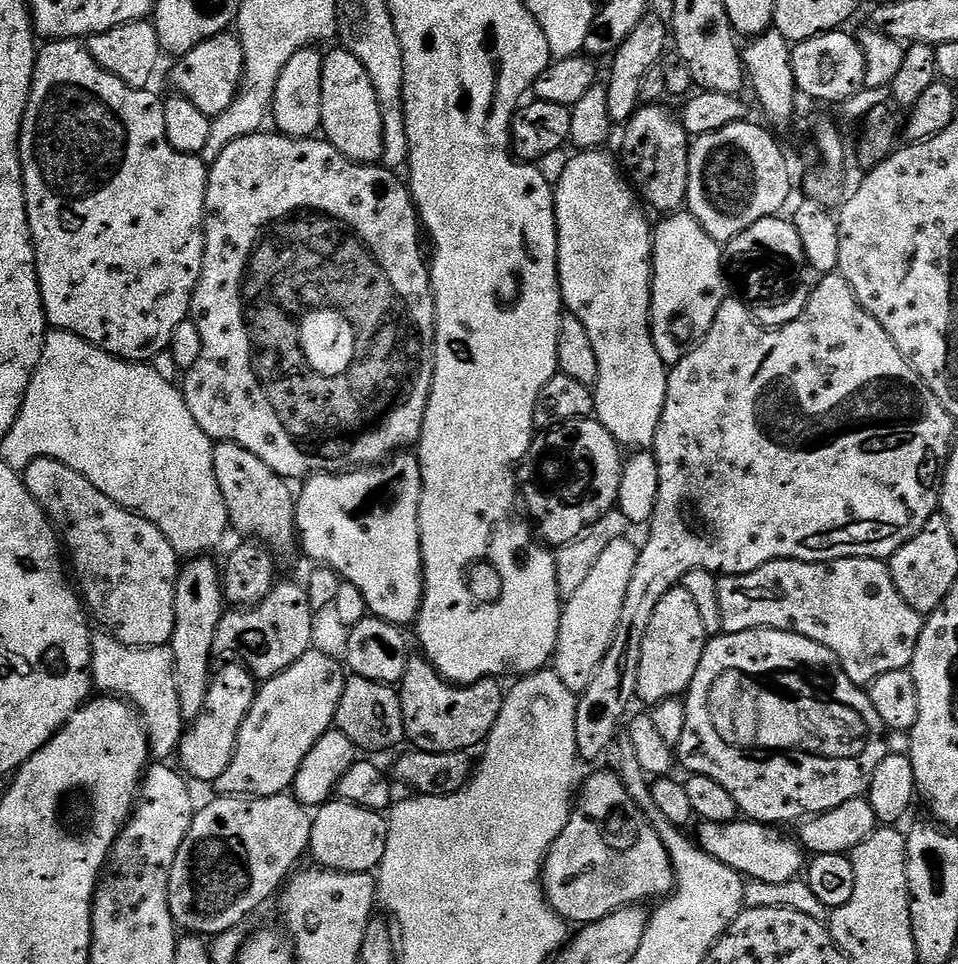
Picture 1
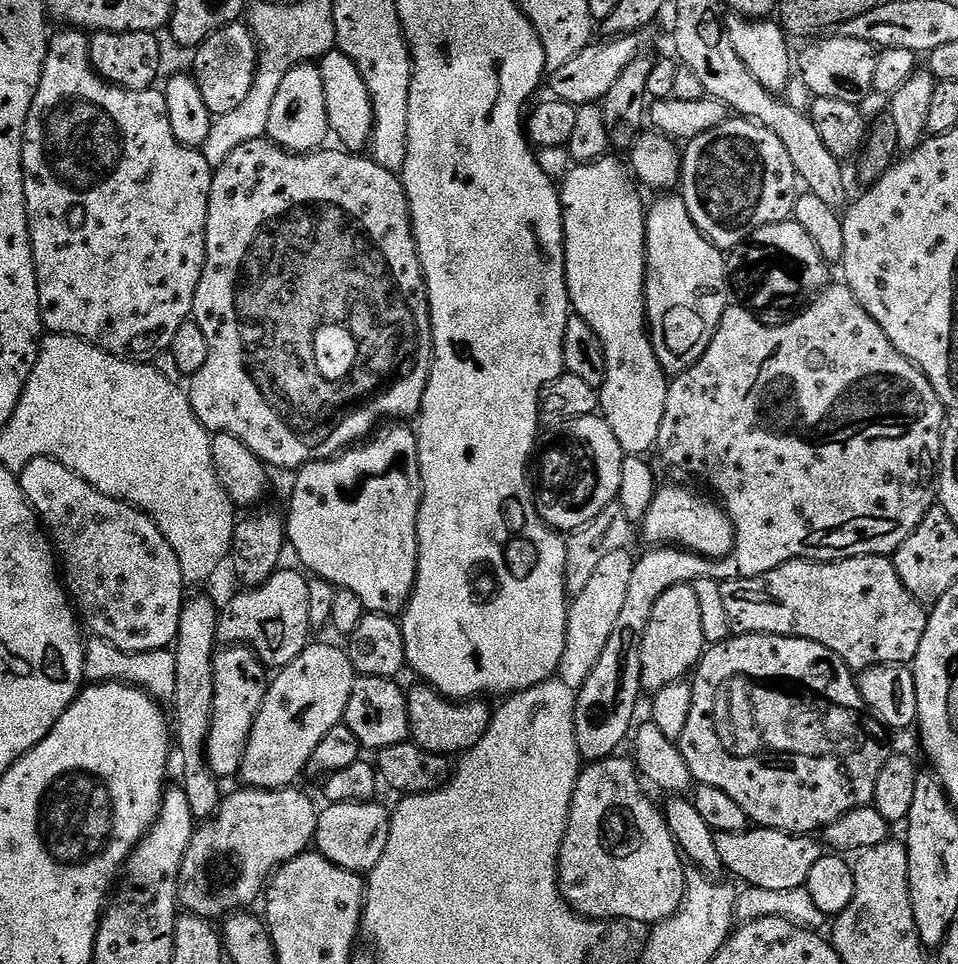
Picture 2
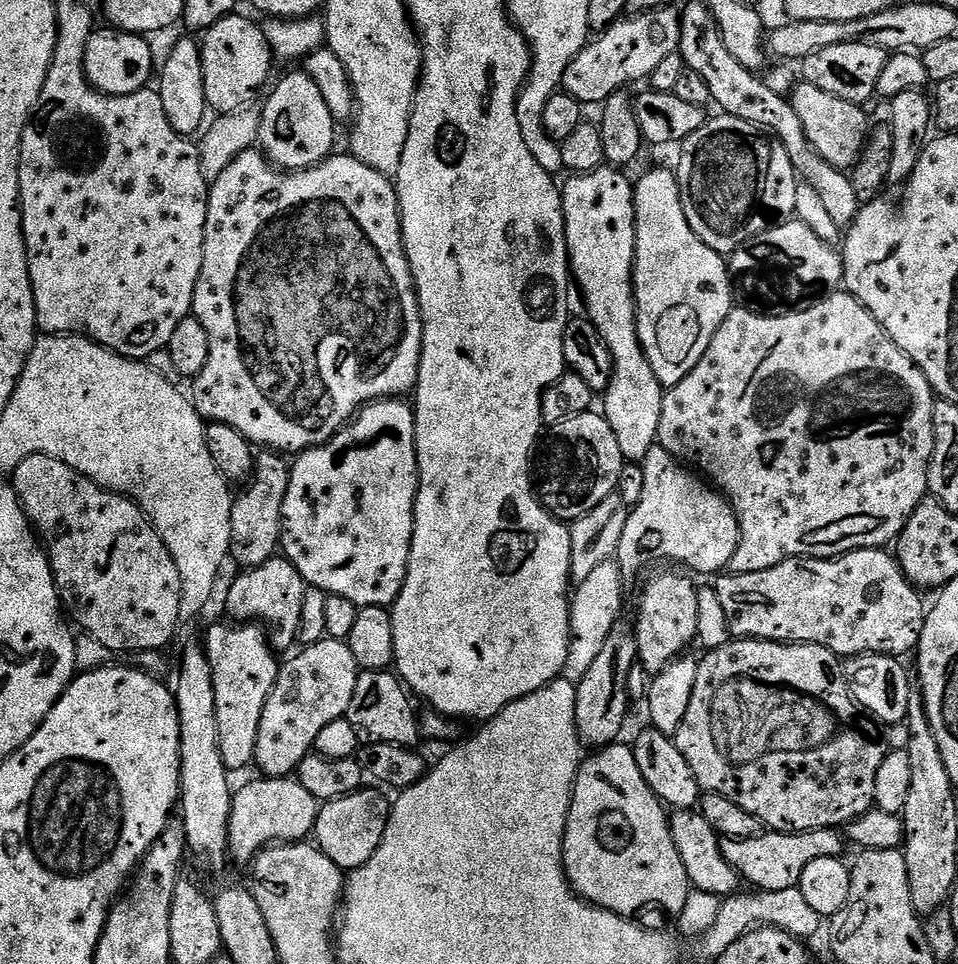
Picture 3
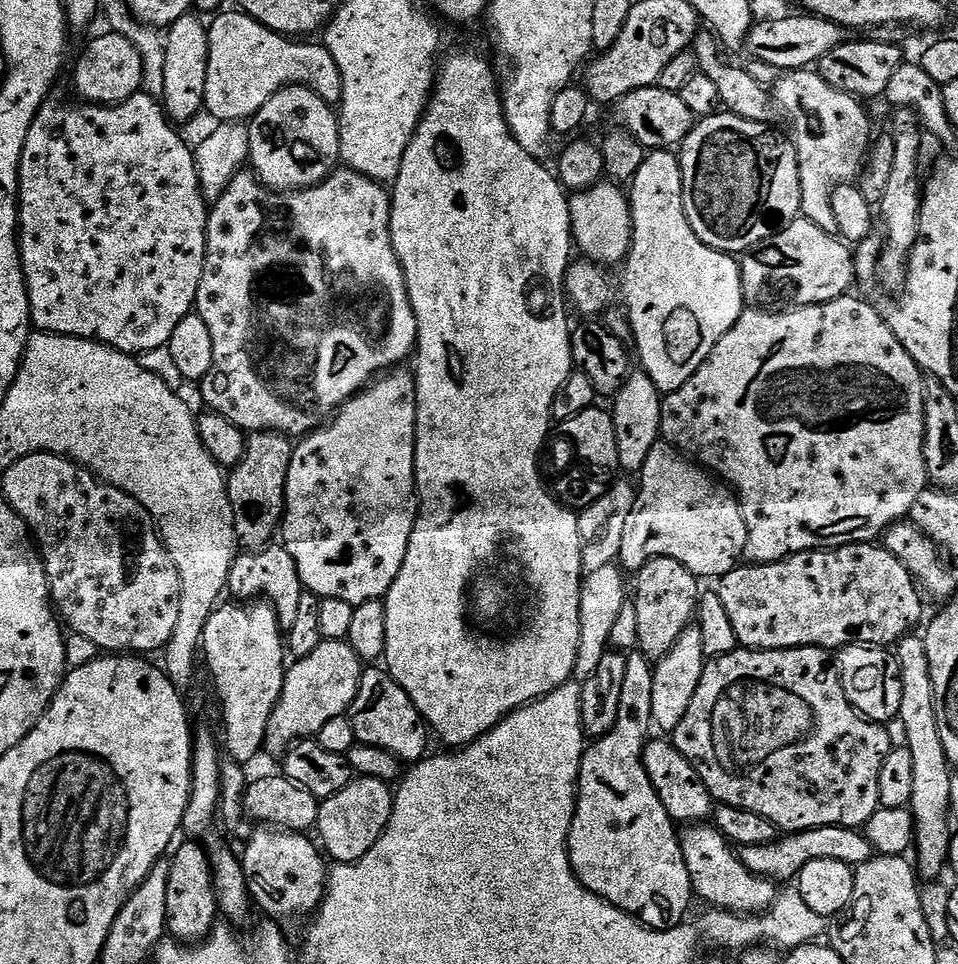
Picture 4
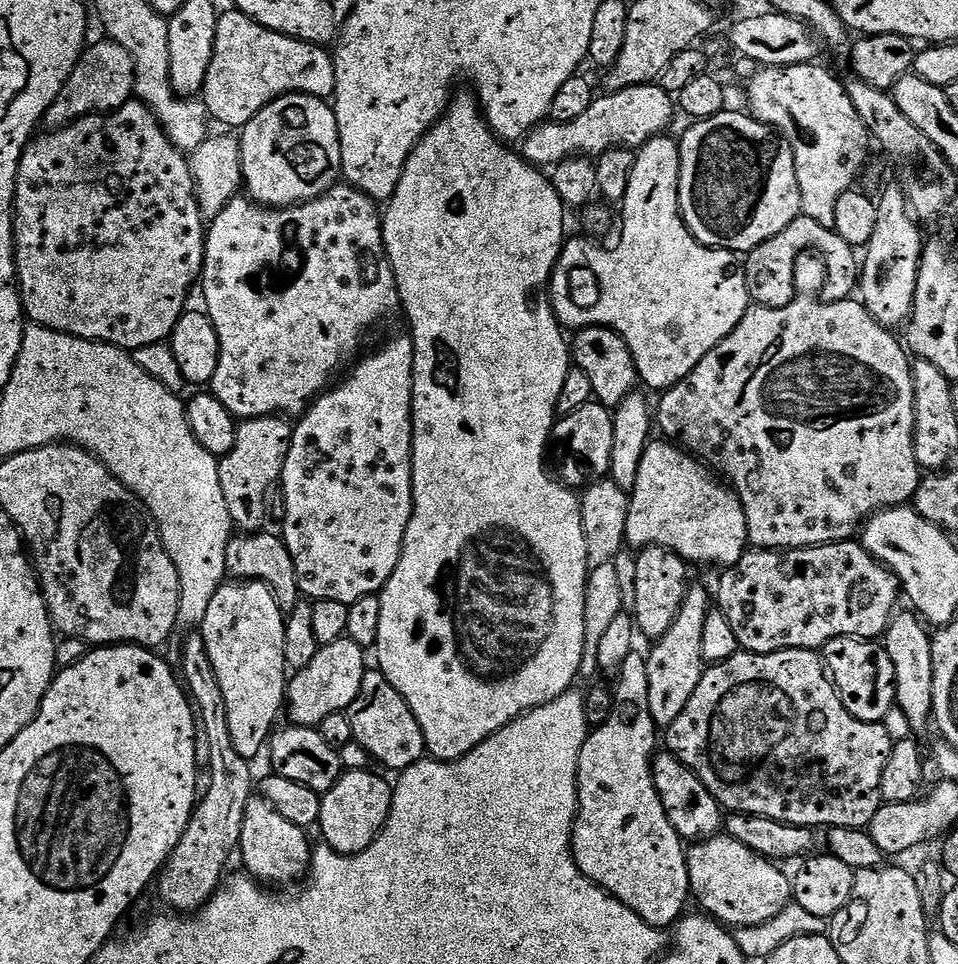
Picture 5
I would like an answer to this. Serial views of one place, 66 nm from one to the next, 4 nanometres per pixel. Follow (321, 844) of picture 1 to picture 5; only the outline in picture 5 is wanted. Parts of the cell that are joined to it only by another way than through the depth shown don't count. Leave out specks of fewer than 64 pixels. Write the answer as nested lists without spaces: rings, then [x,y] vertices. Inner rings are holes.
[[[345,771],[340,781],[329,792],[323,793],[318,829],[324,835],[323,843],[340,856],[353,856],[371,846],[390,814],[393,785],[372,771]]]

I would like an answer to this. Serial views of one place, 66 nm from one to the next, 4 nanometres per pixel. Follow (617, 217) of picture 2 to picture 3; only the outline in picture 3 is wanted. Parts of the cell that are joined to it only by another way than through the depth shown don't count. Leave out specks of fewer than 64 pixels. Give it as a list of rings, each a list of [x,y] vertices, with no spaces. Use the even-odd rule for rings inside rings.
[[[601,166],[593,172],[581,172],[571,177],[568,185],[563,185],[564,233],[568,243],[568,262],[574,284],[584,295],[584,308],[587,319],[602,334],[602,342],[610,350],[612,377],[608,391],[603,393],[602,414],[610,422],[622,446],[625,461],[641,462],[647,451],[657,443],[658,422],[662,418],[662,402],[666,391],[654,378],[650,362],[640,345],[636,329],[636,293],[632,283],[632,269],[636,266],[636,193],[633,181],[624,177],[625,173],[615,166]]]

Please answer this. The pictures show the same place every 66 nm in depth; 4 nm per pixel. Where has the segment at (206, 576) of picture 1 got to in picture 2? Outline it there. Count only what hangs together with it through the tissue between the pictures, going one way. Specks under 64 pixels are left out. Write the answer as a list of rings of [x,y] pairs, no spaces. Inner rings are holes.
[[[196,596],[187,601],[185,603],[184,609],[182,610],[182,614],[180,615],[180,621],[178,622],[178,634],[176,635],[176,642],[174,645],[174,651],[176,653],[176,665],[178,666],[178,682],[174,686],[174,698],[170,702],[170,708],[172,708],[172,714],[170,710],[171,719],[174,721],[174,744],[180,747],[180,760],[184,763],[184,781],[182,781],[182,787],[184,789],[184,793],[186,794],[186,798],[190,804],[190,810],[192,811],[193,817],[197,821],[203,822],[216,814],[217,808],[220,807],[220,801],[222,799],[222,791],[220,792],[220,788],[218,785],[217,777],[212,775],[212,771],[208,768],[208,762],[206,759],[206,749],[208,746],[208,730],[210,728],[210,722],[212,721],[212,707],[214,706],[214,662],[212,661],[213,656],[216,655],[218,651],[218,641],[216,638],[216,618],[218,615],[217,605],[212,605],[210,601],[207,600],[204,596]]]

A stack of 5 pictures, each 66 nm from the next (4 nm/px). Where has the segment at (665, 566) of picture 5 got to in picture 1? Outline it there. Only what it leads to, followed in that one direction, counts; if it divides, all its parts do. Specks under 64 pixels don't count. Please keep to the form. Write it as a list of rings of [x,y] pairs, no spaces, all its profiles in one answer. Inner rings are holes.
[[[683,586],[668,591],[660,599],[658,606],[654,606],[646,638],[642,638],[642,658],[638,662],[636,683],[639,703],[655,706],[663,700],[683,697],[690,682],[694,682],[694,670],[698,670],[698,662],[702,662],[704,647],[709,639],[706,626],[702,626],[702,618],[698,615],[698,606],[694,603],[694,598],[686,594]]]

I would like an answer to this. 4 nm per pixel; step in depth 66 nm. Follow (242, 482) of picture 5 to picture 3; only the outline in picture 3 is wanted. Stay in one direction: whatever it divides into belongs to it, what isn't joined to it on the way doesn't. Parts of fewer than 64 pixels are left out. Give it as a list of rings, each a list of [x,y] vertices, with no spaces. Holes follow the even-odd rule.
[[[264,450],[255,457],[252,475],[247,481],[244,493],[237,495],[232,502],[230,514],[230,556],[237,560],[241,569],[247,570],[262,566],[281,551],[280,531],[282,530],[282,502],[286,502],[286,490],[290,486],[290,464],[281,453]]]

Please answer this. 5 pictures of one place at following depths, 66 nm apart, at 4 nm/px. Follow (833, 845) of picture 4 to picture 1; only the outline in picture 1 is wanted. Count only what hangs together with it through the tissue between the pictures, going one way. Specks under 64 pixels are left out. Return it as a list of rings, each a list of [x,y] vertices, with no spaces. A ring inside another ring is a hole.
[[[747,818],[730,822],[703,822],[699,827],[694,836],[700,849],[748,880],[781,884],[797,879],[805,871],[806,853],[803,847],[793,837],[792,841],[790,837],[783,836],[779,827],[758,824]]]

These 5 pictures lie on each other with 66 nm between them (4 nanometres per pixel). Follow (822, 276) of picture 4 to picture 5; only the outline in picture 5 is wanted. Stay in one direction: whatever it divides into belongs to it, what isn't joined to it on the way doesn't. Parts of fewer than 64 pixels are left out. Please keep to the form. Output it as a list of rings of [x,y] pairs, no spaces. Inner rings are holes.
[[[803,214],[796,217],[782,234],[762,242],[754,251],[747,253],[746,271],[748,274],[748,290],[751,299],[762,308],[785,308],[797,303],[796,275],[800,272],[800,259],[807,252],[813,252],[820,261],[816,268],[824,272],[820,284],[824,287],[824,300],[838,302],[849,299],[858,288],[858,256],[835,230],[826,226],[818,226],[809,216]]]

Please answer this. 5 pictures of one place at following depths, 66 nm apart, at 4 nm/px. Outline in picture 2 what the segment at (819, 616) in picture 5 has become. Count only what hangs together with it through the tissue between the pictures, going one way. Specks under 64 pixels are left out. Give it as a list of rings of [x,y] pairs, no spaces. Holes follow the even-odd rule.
[[[855,556],[852,560],[837,560],[835,562],[813,562],[811,560],[787,560],[782,566],[770,570],[766,574],[758,574],[758,578],[746,578],[745,580],[725,580],[720,585],[722,590],[722,602],[726,605],[726,614],[730,614],[730,622],[741,633],[760,632],[763,636],[793,636],[794,638],[806,638],[826,646],[826,650],[834,650],[838,658],[853,670],[863,670],[882,666],[883,664],[911,665],[918,654],[918,646],[922,646],[922,634],[926,634],[928,625],[928,612],[925,605],[919,604],[902,586],[902,578],[898,578],[896,568],[891,559],[886,556]]]

